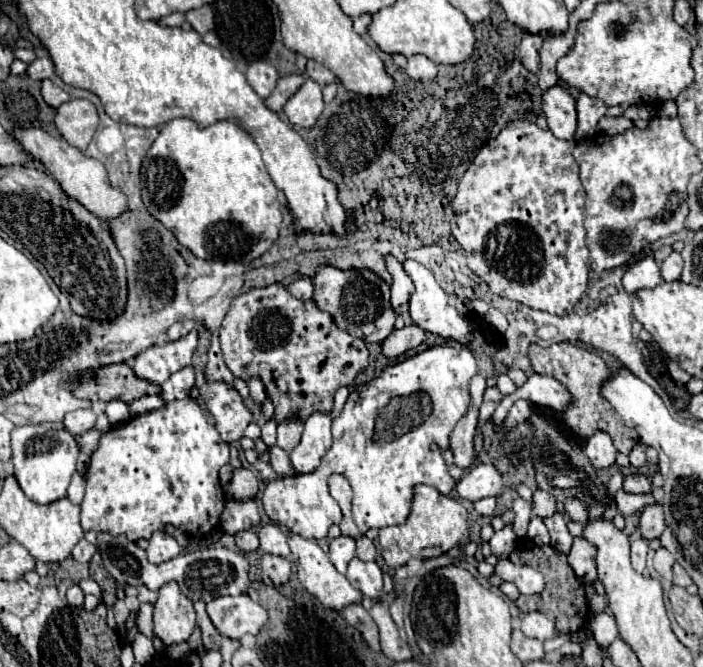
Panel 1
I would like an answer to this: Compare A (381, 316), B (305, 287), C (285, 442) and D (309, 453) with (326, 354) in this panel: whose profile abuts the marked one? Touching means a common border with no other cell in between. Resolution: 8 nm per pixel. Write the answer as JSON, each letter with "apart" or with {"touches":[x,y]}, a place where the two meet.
{"A":{"touches":[336,324]},"B":{"touches":[294,296]},"C":{"touches":[291,420]},"D":{"touches":[316,412]}}

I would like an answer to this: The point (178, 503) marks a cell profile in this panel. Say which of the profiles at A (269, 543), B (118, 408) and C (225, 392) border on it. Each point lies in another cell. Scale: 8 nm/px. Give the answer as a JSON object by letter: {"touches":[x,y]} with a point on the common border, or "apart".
{"A":"apart","B":{"touches":[123,423]},"C":{"touches":[219,433]}}

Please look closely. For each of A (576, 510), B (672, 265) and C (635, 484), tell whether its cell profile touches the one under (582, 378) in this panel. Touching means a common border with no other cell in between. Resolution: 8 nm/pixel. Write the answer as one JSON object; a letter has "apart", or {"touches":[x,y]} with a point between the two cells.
{"A":"apart","B":"apart","C":"apart"}

